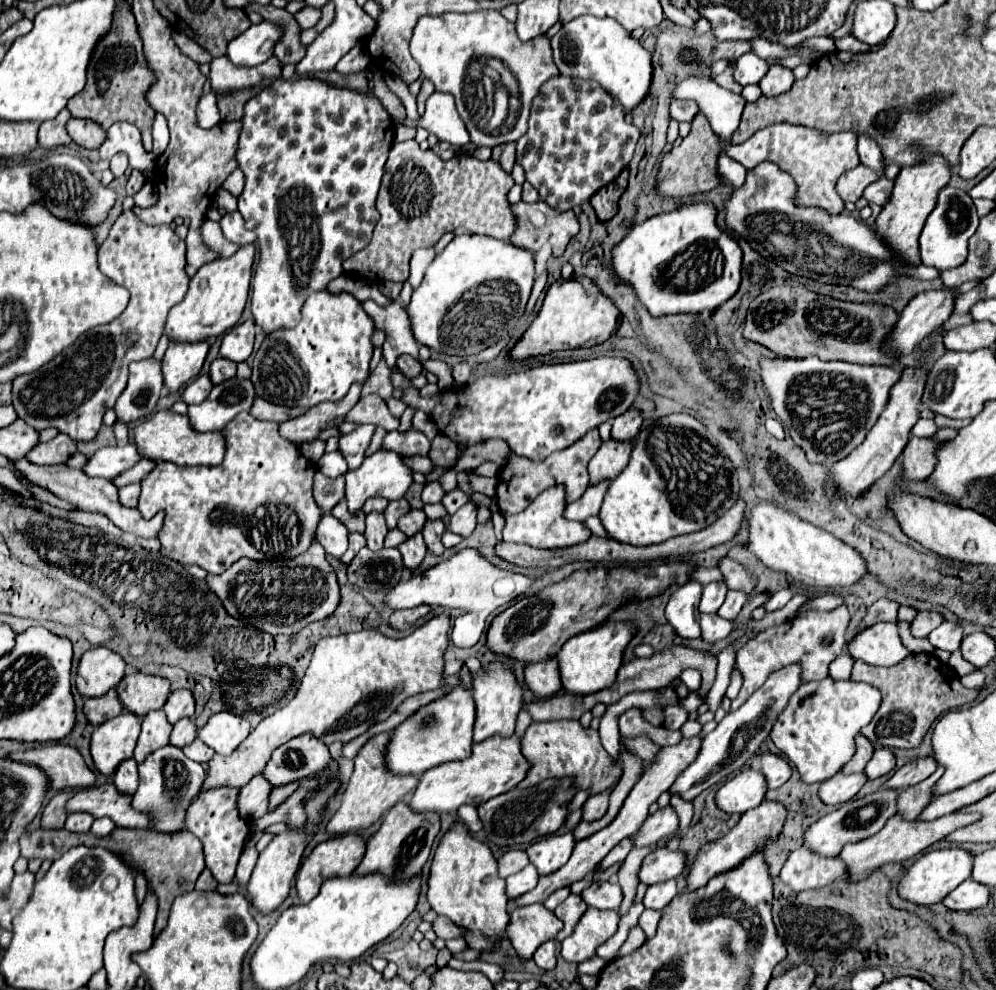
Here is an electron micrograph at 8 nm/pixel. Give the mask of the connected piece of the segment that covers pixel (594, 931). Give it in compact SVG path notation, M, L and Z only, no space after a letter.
M588 908L574 932L562 940L560 956L568 962L584 962L596 956L596 948L604 944L618 928L618 912Z

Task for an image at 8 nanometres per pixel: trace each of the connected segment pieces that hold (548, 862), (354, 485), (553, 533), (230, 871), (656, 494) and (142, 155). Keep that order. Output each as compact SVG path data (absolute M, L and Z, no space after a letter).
M564 832L564 834L550 834L540 838L538 842L528 846L528 856L530 862L538 868L540 876L544 874L552 874L558 868L562 868L574 848L574 834L572 832Z
M376 450L372 456L364 460L364 464L358 470L350 470L346 474L346 500L350 512L356 512L364 506L364 502L370 496L384 496L386 500L400 500L408 488L414 482L414 470L406 464L406 456L394 452L394 450Z
M552 486L546 488L540 496L536 496L530 506L518 514L512 514L506 518L504 526L504 542L514 544L528 544L536 548L564 548L564 546L576 546L582 544L592 536L590 528L582 522L572 522L564 518L566 510L566 498L564 498L564 486Z
M218 788L202 792L186 810L186 830L190 830L204 846L206 866L212 870L220 884L228 884L234 878L238 858L244 850L244 840L250 834L250 822L238 814L238 788Z
M652 422L650 426L644 426L634 438L630 462L622 470L622 474L612 480L600 510L600 520L608 530L610 538L634 546L648 546L680 534L690 534L708 528L736 504L738 494L738 470L726 456L722 446L714 446L710 440L702 438L690 428L664 428L664 424L660 422Z
M116 122L106 132L106 140L98 148L100 160L110 160L116 152L126 152L126 156L130 158L130 168L138 168L144 172L154 166L156 156L144 150L140 132L134 124Z

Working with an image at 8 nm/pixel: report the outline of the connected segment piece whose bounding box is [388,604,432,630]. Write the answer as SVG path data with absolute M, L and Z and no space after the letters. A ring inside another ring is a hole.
M420 604L418 608L396 610L396 612L392 612L392 616L388 618L388 624L394 626L394 628L402 628L402 630L406 630L406 628L410 628L418 618L426 616L430 610L432 610L432 606L428 606L428 604Z

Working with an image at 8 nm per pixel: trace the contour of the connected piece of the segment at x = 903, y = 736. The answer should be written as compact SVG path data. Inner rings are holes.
M908 654L894 666L870 666L862 660L854 662L852 680L876 684L882 690L882 706L874 714L870 726L862 728L862 734L884 748L916 748L924 740L928 728L944 712L964 706L980 694L980 690L966 688L958 674L930 654Z

